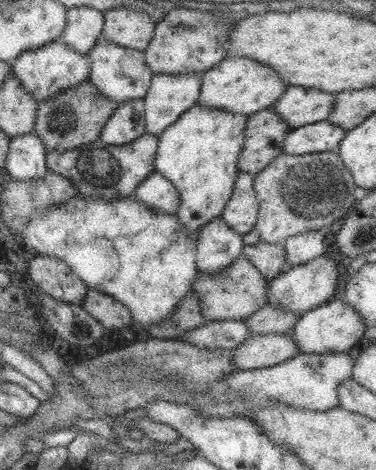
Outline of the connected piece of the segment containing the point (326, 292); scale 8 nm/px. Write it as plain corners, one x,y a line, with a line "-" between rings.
321,255
306,264
292,266
292,269
283,272
275,279
269,280
267,286
267,303
279,305
287,311
297,313
297,316
304,312
313,310
323,303
331,300
337,292
339,284
339,264
329,255

